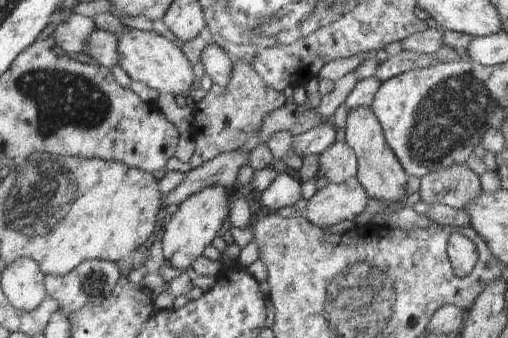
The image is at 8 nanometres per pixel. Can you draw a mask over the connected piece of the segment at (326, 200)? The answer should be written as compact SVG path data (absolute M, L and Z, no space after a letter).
M356 177L338 184L329 182L310 197L307 201L309 205L301 214L323 229L341 222L355 223L368 199L367 192Z

